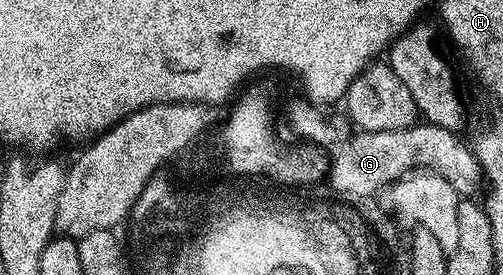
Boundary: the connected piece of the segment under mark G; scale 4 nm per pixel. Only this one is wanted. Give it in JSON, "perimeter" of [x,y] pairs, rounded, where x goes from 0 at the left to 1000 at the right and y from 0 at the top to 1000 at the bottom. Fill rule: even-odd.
{"perimeter":[[[825,451],[801,473],[722,473],[688,505],[662,549],[654,578],[654,687],[672,705],[698,705],[704,720],[750,709],[791,651],[823,622],[863,622],[899,669],[915,713],[942,713],[950,673],[960,673],[958,615],[940,542],[911,505],[913,491],[891,465],[853,451]]]}

